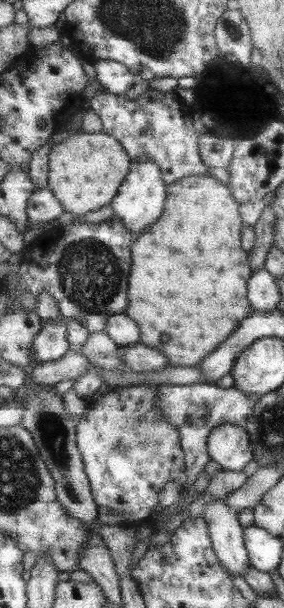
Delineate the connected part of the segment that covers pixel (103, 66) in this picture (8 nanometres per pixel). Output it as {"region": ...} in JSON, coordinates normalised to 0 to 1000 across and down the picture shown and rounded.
{"region":[[[345,99],[331,102],[342,130],[366,150],[437,156],[479,140],[479,123],[423,100]]]}

